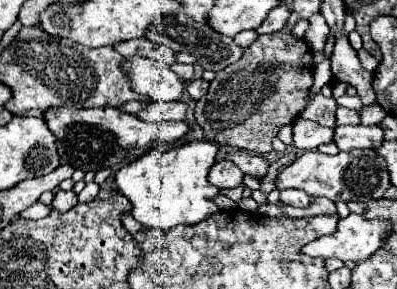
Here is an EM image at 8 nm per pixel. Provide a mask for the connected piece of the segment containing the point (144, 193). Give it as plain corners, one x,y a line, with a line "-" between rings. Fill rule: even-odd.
192,140
170,150
150,148
134,162
122,166
114,174
114,182
130,200
132,216
142,226
170,230
176,224
198,224
220,210
212,202
218,188
208,180
208,172
216,162
216,152
218,146
208,140

